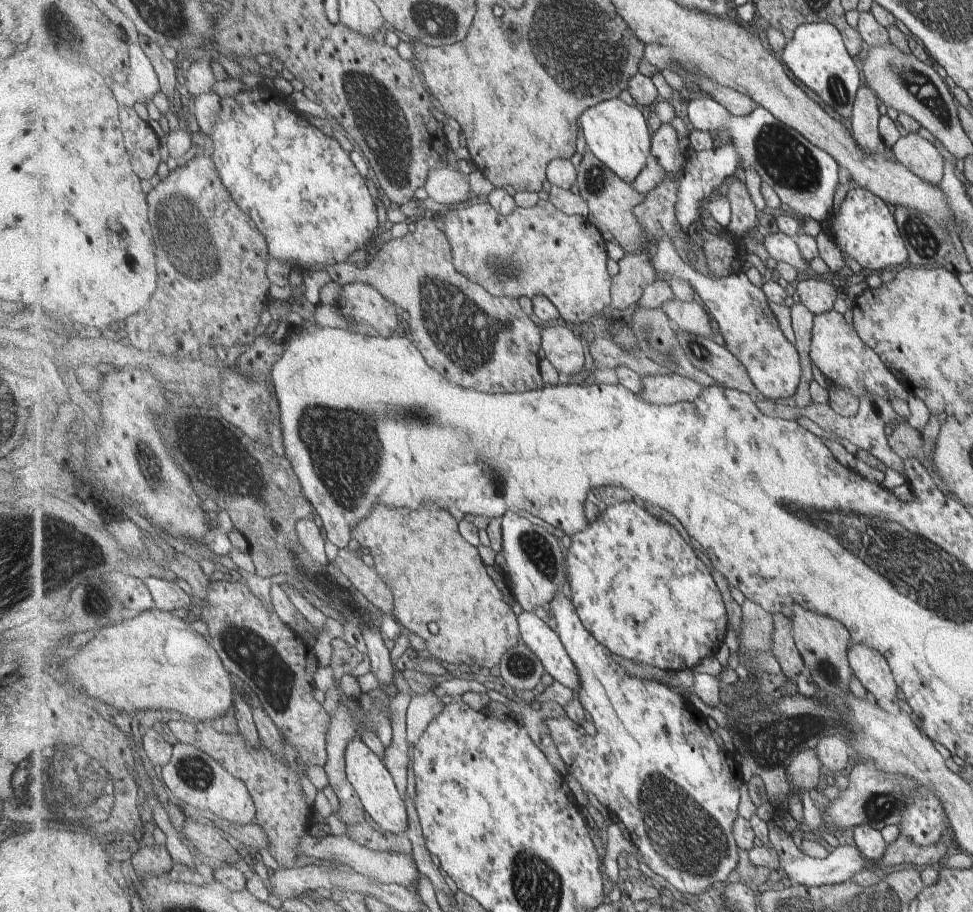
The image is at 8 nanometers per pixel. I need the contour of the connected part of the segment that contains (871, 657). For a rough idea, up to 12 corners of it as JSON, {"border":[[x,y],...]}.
{"border":[[854,639],[849,660],[877,701],[896,702],[897,684],[880,651]]}

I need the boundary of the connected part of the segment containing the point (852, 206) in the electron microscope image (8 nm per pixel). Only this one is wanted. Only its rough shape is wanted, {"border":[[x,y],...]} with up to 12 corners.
{"border":[[854,183],[820,223],[868,271],[909,255],[892,212]]}

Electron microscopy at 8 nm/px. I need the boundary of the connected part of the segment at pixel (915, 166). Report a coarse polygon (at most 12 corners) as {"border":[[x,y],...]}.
{"border":[[918,133],[902,136],[893,156],[919,177],[941,184],[944,157]]}

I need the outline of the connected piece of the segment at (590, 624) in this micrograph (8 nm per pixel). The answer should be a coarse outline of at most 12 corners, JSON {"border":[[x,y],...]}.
{"border":[[633,501],[570,536],[569,594],[613,654],[723,655],[712,565]]}

